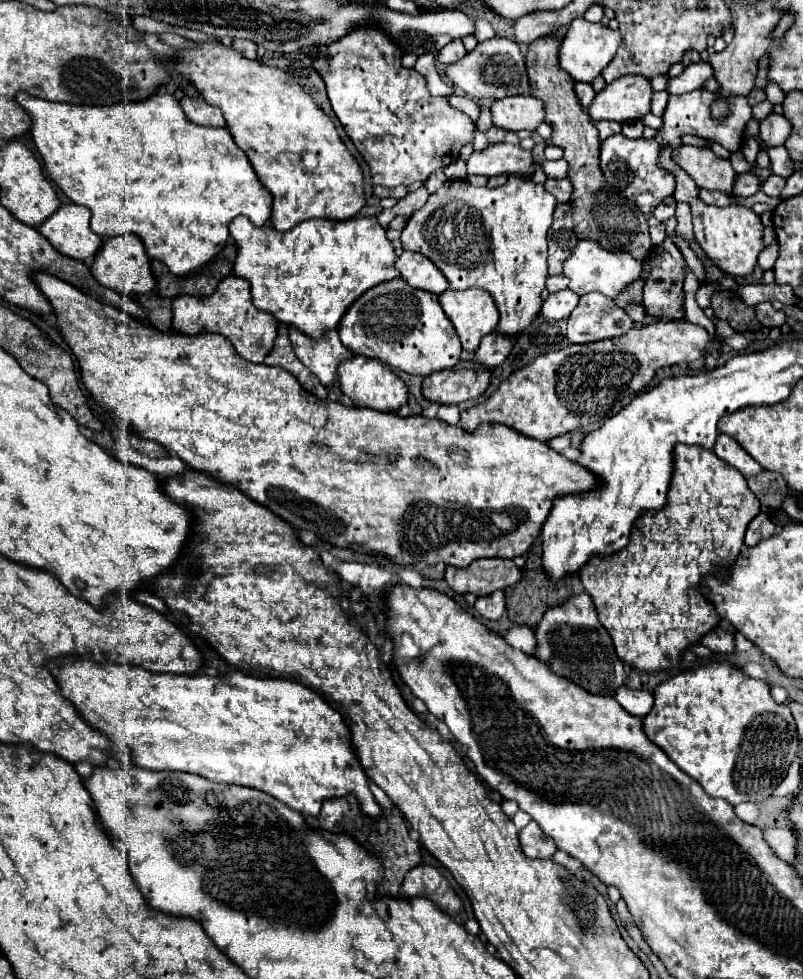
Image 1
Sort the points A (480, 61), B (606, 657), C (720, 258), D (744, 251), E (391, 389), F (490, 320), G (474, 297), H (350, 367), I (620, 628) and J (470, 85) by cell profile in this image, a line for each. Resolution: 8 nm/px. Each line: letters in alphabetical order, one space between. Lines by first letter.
A J
B
C D
E H
F G
I

